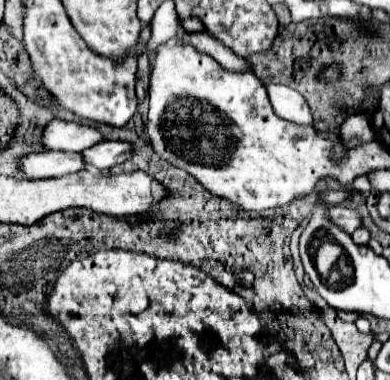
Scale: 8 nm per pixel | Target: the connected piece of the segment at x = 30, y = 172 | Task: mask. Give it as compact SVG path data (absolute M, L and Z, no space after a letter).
M40 151L28 153L18 159L18 169L26 179L48 179L62 177L84 169L80 153L62 153L62 151Z

